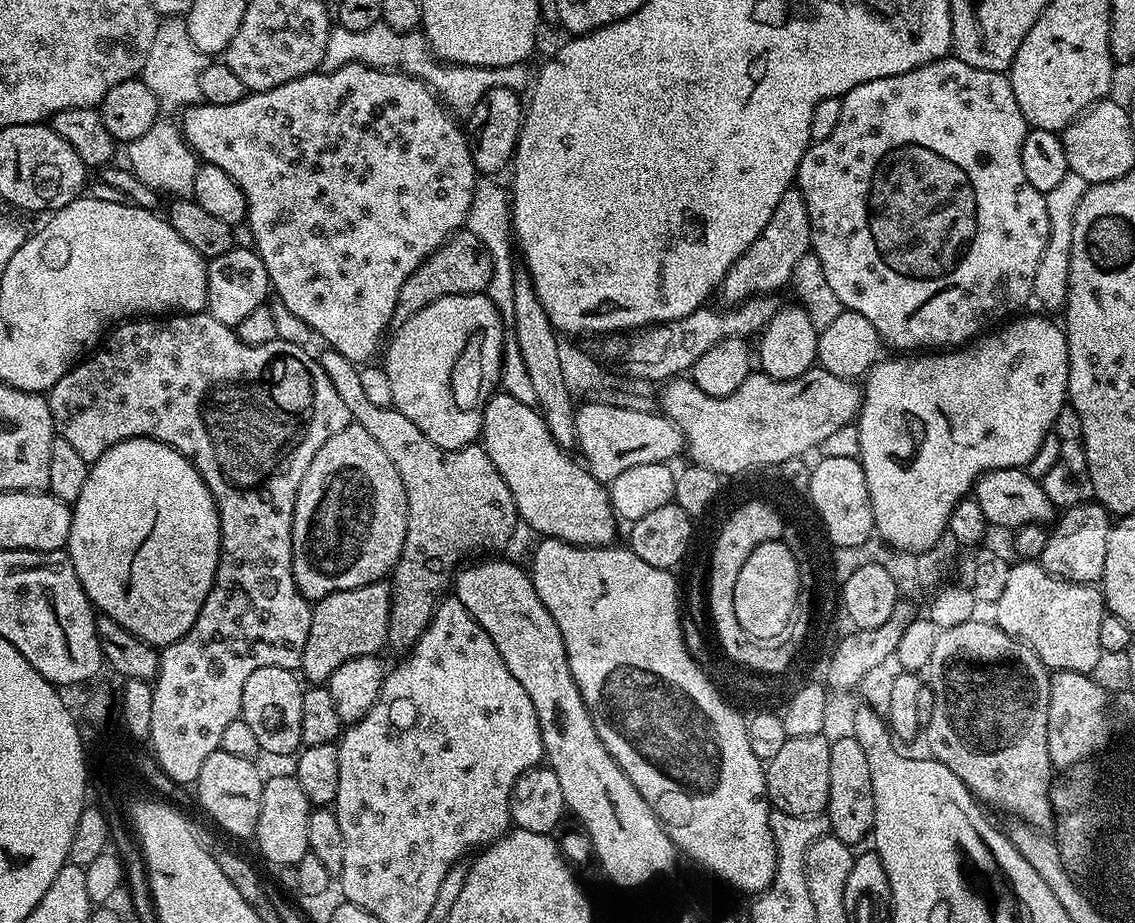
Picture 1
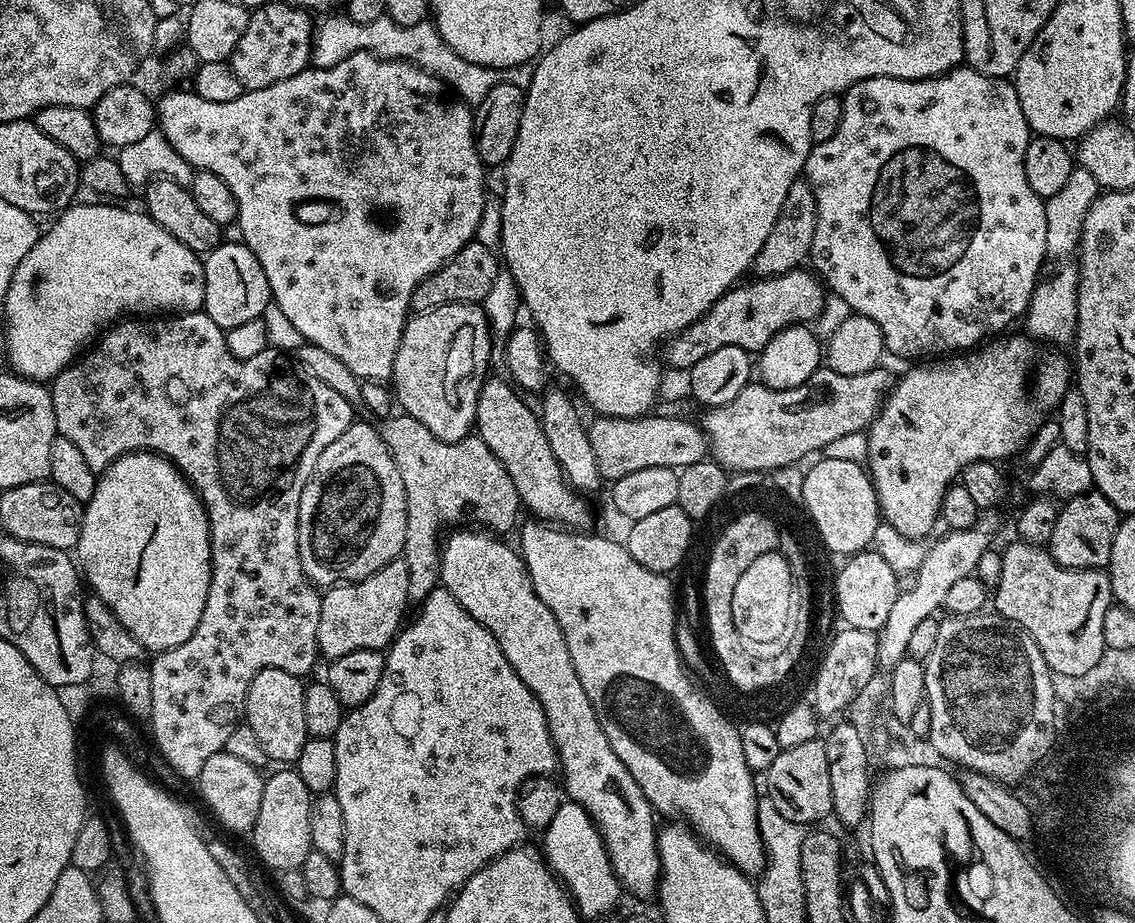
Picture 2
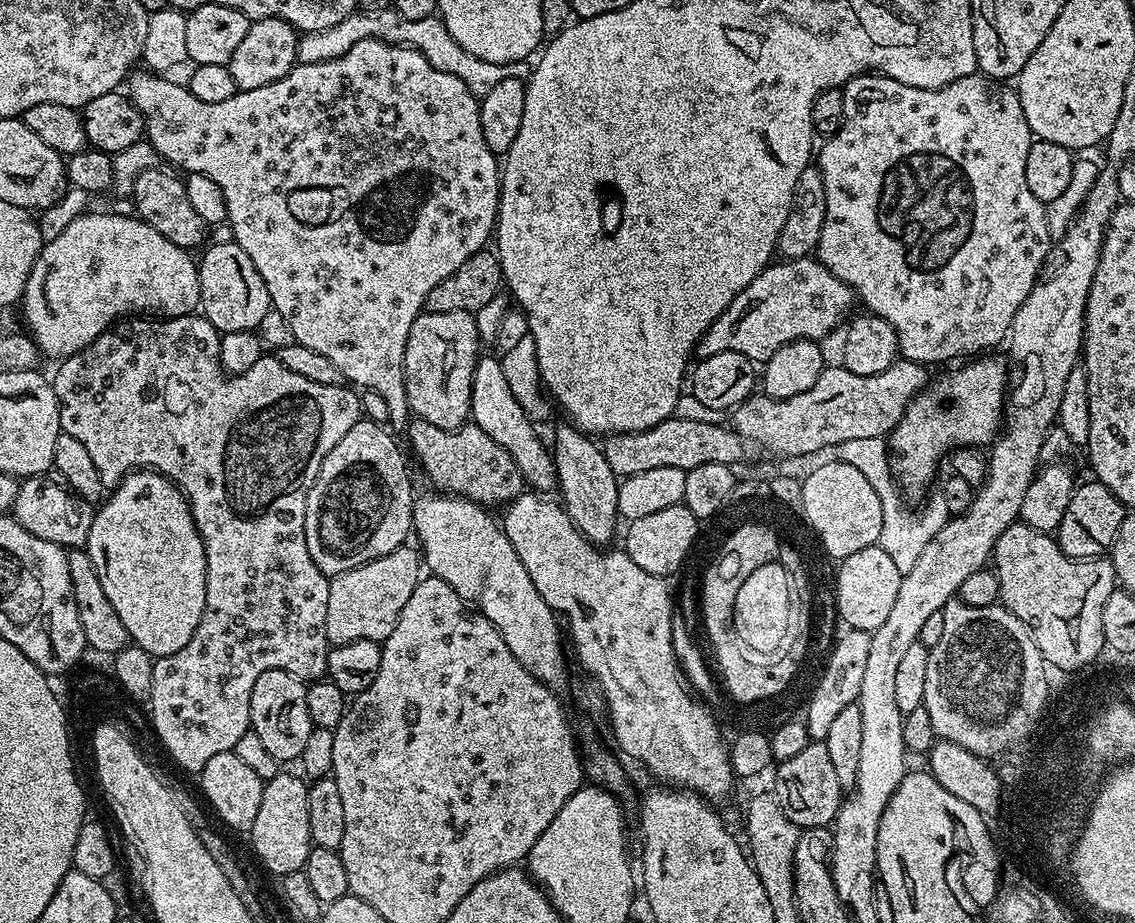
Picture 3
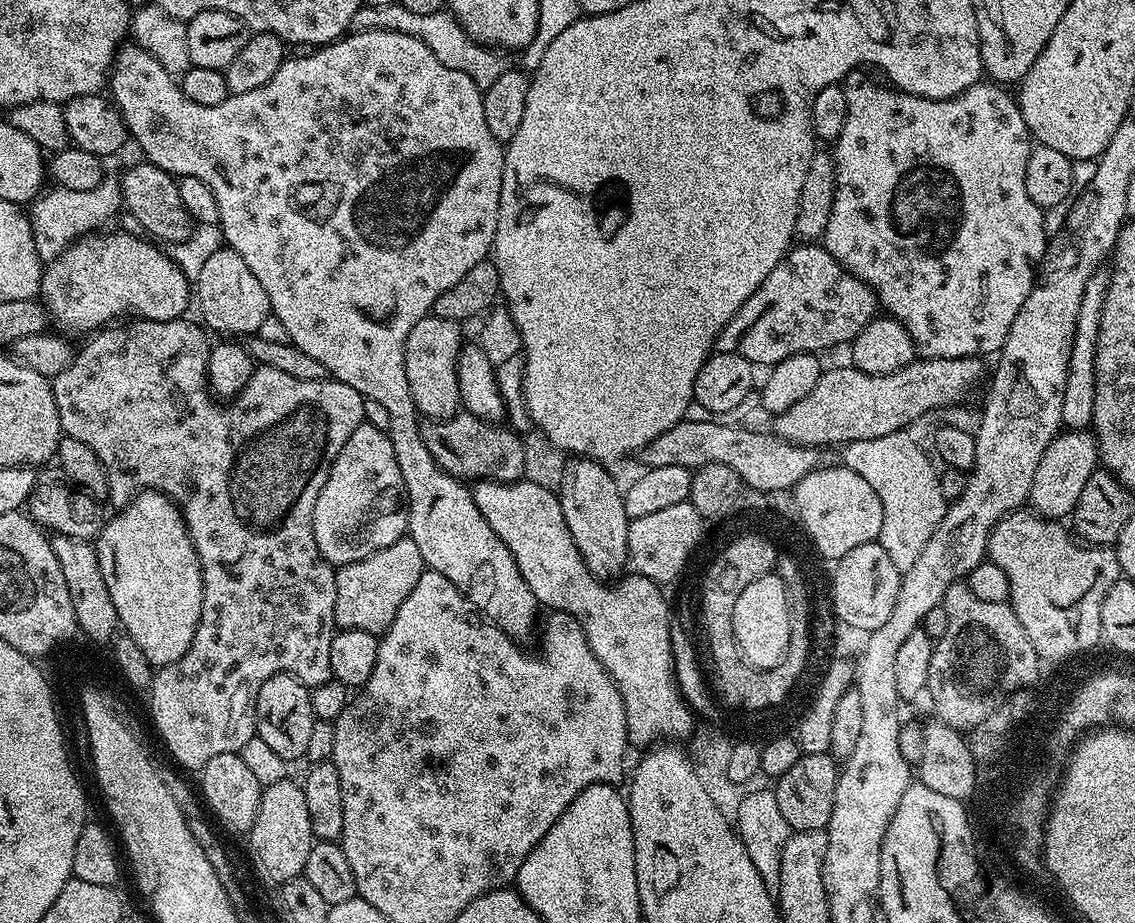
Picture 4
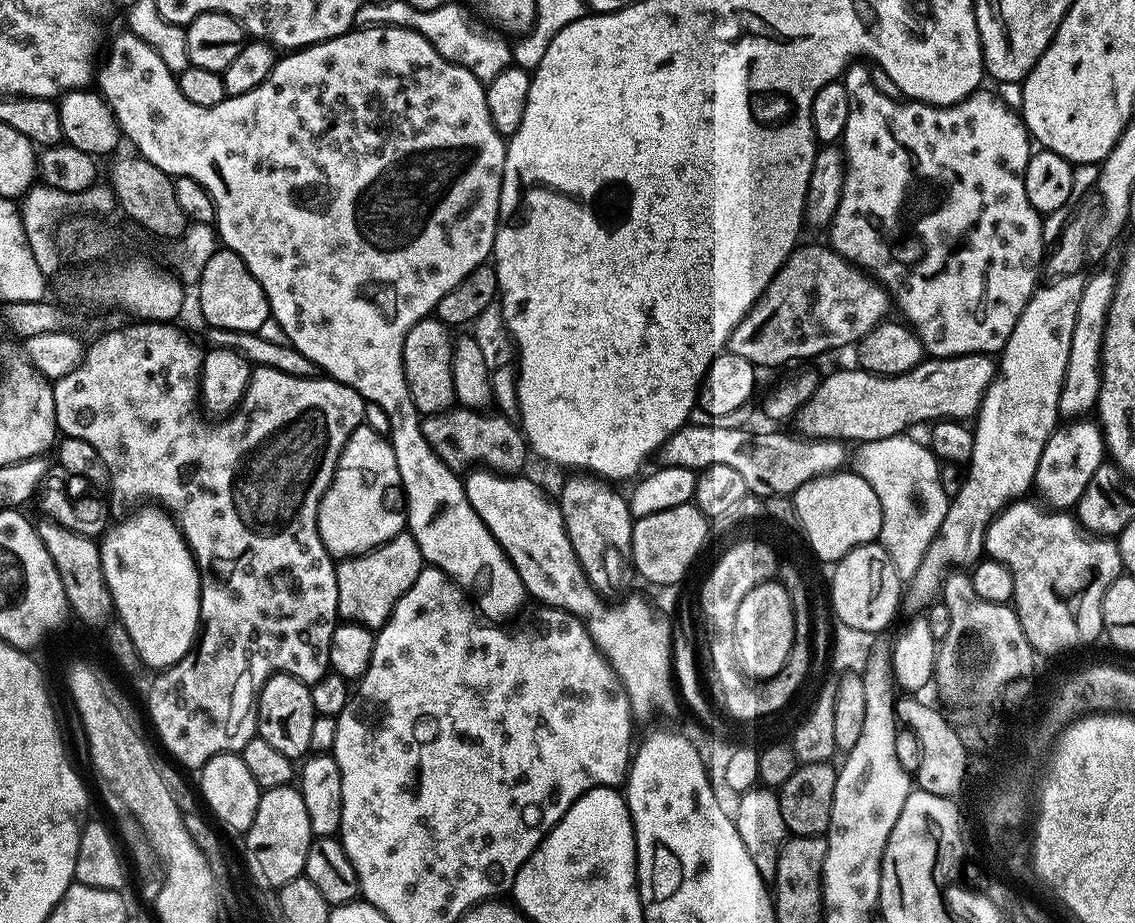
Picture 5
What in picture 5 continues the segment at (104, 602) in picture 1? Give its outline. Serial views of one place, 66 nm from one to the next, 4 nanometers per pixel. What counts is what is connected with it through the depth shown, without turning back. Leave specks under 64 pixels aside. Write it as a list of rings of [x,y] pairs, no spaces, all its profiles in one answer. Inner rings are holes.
[[[144,506],[136,511],[124,518],[129,520],[122,521],[117,528],[116,525],[109,527],[103,537],[100,544],[102,574],[112,595],[115,615],[130,634],[136,655],[149,668],[163,670],[193,651],[197,643],[198,629],[201,627],[200,569],[196,566],[196,557],[188,549],[188,543],[184,541],[184,535],[167,511],[156,506]]]

